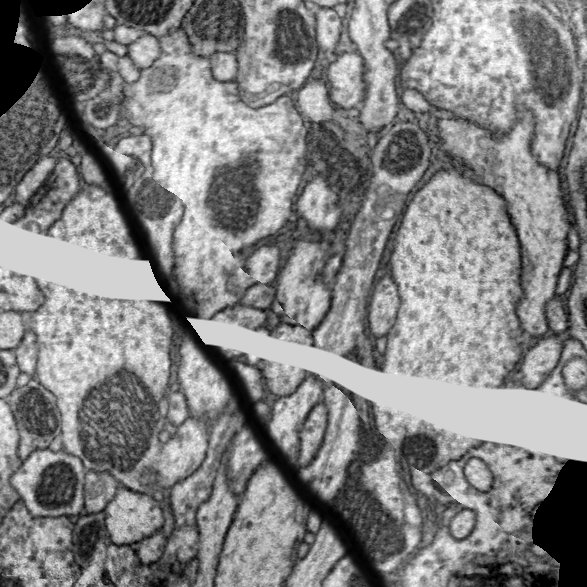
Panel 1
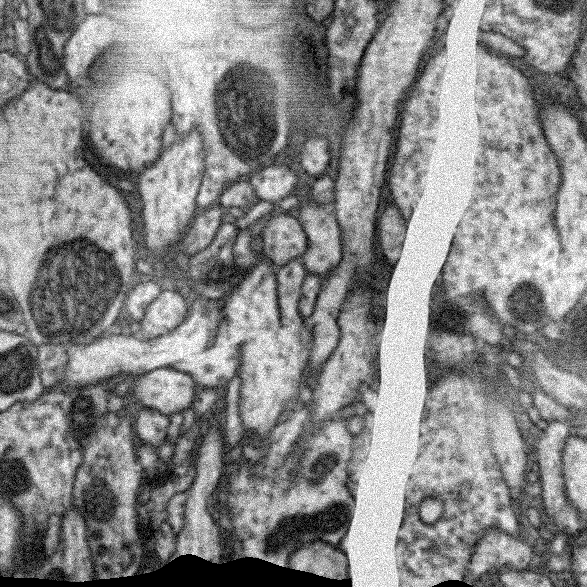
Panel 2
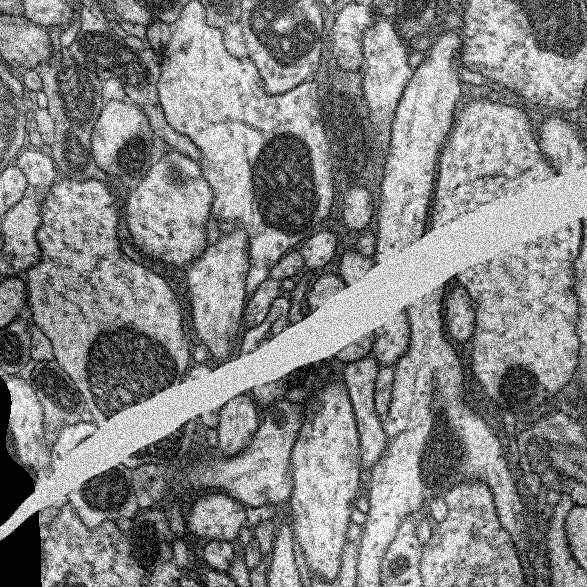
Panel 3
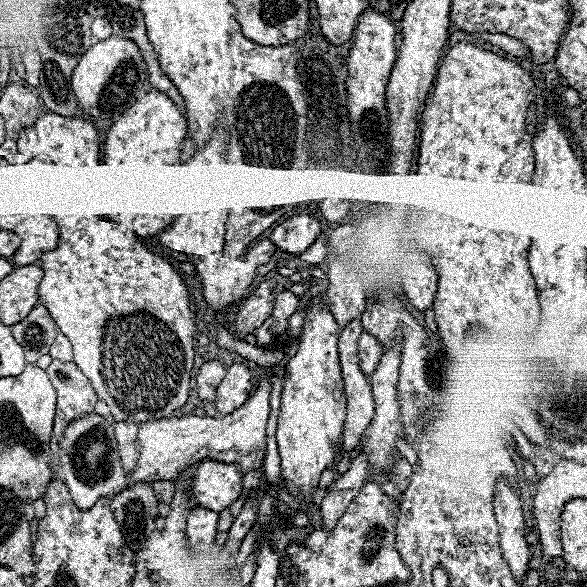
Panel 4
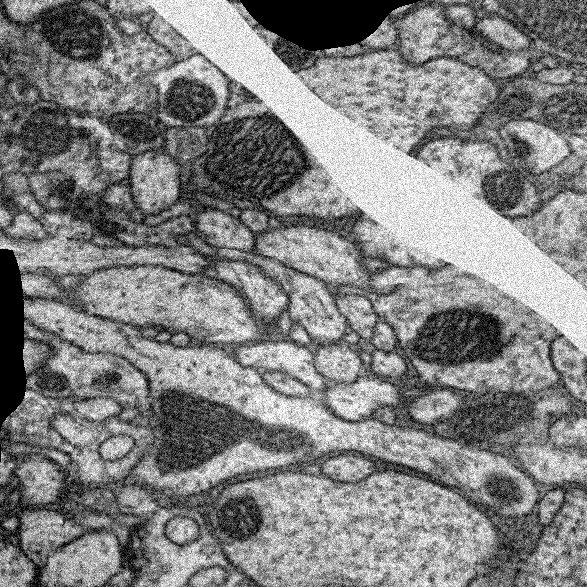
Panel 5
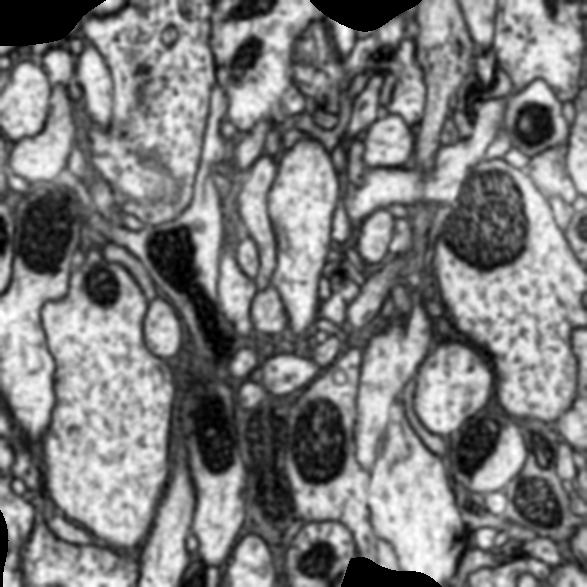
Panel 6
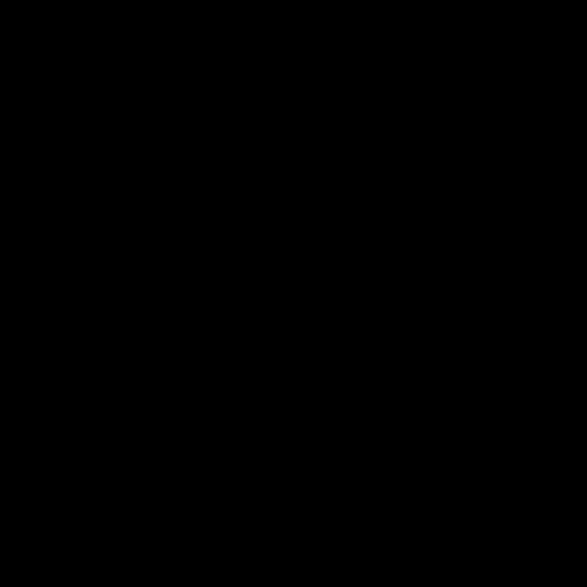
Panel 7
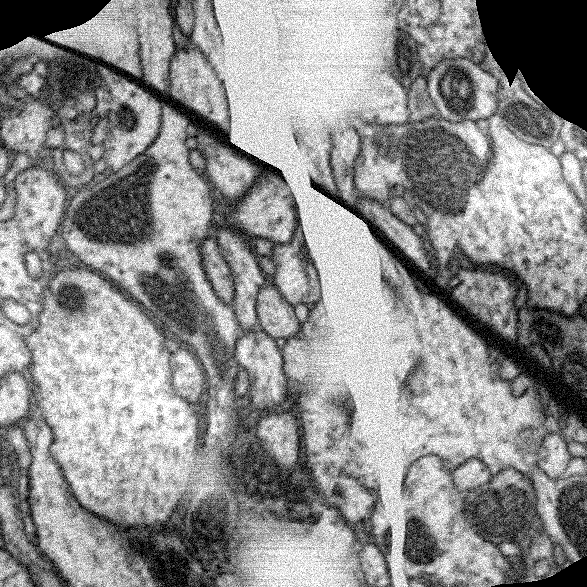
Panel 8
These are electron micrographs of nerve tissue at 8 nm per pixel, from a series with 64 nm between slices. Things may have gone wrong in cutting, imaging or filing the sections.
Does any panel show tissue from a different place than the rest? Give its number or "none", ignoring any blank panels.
none

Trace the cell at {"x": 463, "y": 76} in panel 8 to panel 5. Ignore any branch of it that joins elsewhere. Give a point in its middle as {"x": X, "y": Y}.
{"x": 194, "y": 93}

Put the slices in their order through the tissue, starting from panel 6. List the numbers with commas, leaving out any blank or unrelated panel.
6, 4, 2, 3, 5, 1, 8

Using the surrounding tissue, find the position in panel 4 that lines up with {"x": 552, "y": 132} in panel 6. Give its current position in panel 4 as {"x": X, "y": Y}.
{"x": 70, "y": 442}

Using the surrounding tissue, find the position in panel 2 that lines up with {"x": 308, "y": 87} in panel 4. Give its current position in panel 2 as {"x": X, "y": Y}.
{"x": 288, "y": 65}

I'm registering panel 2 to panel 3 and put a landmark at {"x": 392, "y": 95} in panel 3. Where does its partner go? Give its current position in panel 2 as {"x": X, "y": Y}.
{"x": 356, "y": 48}

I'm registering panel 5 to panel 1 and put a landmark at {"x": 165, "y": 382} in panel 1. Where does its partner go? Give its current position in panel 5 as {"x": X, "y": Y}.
{"x": 278, "y": 208}

